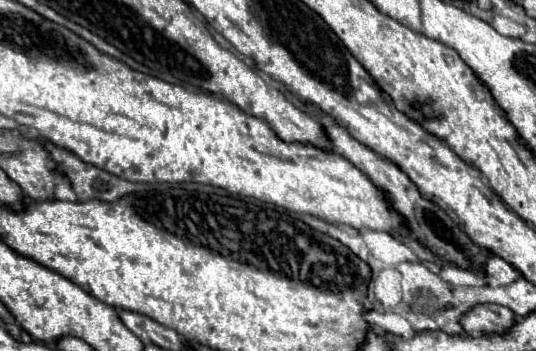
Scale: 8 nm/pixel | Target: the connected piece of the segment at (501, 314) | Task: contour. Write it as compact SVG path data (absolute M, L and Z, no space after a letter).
M483 303L473 305L467 313L461 315L459 323L467 331L467 335L483 335L483 333L503 333L513 325L513 311L503 305Z

